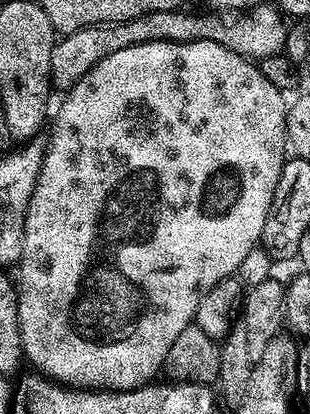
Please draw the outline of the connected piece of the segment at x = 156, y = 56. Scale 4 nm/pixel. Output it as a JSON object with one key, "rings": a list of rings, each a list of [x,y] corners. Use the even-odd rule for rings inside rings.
{"rings":[[[155,40],[155,41],[154,41],[154,42],[146,42],[146,43],[145,43],[145,44],[139,44],[139,45],[138,45],[138,46],[126,46],[126,50],[114,50],[114,54],[110,54],[110,55],[109,55],[109,56],[107,56],[107,57],[106,57],[106,58],[102,58],[102,62],[98,62],[98,63],[97,63],[97,64],[95,64],[95,66],[93,66],[93,67],[92,67],[92,68],[91,68],[91,69],[90,69],[90,71],[88,71],[88,72],[87,72],[87,74],[86,74],[86,75],[85,75],[85,76],[84,76],[84,77],[82,77],[82,78],[81,78],[81,80],[80,80],[80,81],[79,81],[79,82],[77,82],[77,83],[76,83],[76,85],[75,85],[75,86],[74,86],[74,87],[72,87],[72,88],[69,88],[69,89],[67,89],[67,91],[65,91],[65,92],[64,92],[64,93],[63,93],[63,96],[64,96],[64,101],[62,101],[62,102],[61,102],[61,104],[60,104],[60,109],[58,109],[58,110],[57,110],[57,112],[56,112],[56,109],[55,109],[55,112],[54,112],[54,115],[53,115],[53,116],[52,116],[52,117],[51,117],[51,120],[50,120],[50,128],[51,128],[51,124],[52,124],[52,133],[50,133],[50,134],[49,134],[49,136],[46,136],[46,147],[45,147],[45,149],[44,149],[44,161],[43,161],[43,162],[42,162],[42,170],[41,170],[41,171],[40,171],[40,173],[39,173],[39,174],[38,174],[38,178],[37,178],[37,179],[36,179],[36,185],[35,185],[35,186],[34,186],[34,194],[33,194],[33,195],[32,195],[32,197],[31,197],[31,198],[30,198],[30,206],[29,206],[29,207],[28,207],[28,209],[27,209],[27,210],[26,210],[26,222],[25,222],[25,223],[24,223],[24,237],[23,237],[23,238],[22,238],[22,254],[21,254],[21,255],[20,255],[20,258],[19,258],[19,261],[18,261],[18,269],[19,269],[19,268],[20,268],[20,280],[19,280],[19,276],[18,276],[18,299],[17,299],[17,302],[16,302],[16,305],[17,305],[17,306],[18,306],[18,322],[19,322],[19,323],[20,323],[20,329],[21,329],[21,330],[22,330],[22,346],[23,346],[23,347],[24,347],[24,354],[25,354],[25,357],[26,357],[26,360],[27,360],[27,363],[28,363],[28,364],[29,364],[29,365],[31,365],[31,364],[33,364],[33,366],[34,366],[34,367],[36,367],[36,368],[37,368],[37,370],[38,370],[38,371],[40,371],[40,372],[37,372],[37,373],[40,373],[40,374],[43,374],[43,375],[44,375],[44,376],[45,376],[45,377],[47,377],[47,379],[49,379],[49,380],[51,380],[51,381],[53,381],[53,382],[55,382],[55,383],[57,383],[57,384],[59,384],[59,385],[61,385],[61,386],[67,386],[67,387],[70,387],[70,388],[75,388],[75,389],[77,389],[77,390],[103,390],[103,391],[105,391],[105,392],[129,392],[129,391],[130,391],[130,390],[134,390],[134,389],[135,389],[135,388],[142,388],[142,387],[144,387],[144,385],[145,385],[145,384],[150,384],[150,383],[153,383],[153,381],[155,381],[155,380],[156,380],[156,379],[157,379],[157,377],[159,377],[159,376],[156,376],[156,375],[158,375],[158,374],[159,374],[159,372],[162,372],[162,369],[163,369],[163,368],[164,368],[164,367],[165,367],[165,365],[167,365],[167,363],[168,363],[168,355],[169,355],[169,354],[170,354],[170,350],[171,350],[171,349],[172,349],[172,347],[173,347],[173,346],[174,346],[174,342],[175,342],[175,341],[176,341],[176,339],[177,339],[177,338],[178,338],[178,334],[182,334],[182,330],[186,330],[186,329],[187,329],[187,328],[191,328],[191,327],[193,327],[193,324],[194,324],[194,321],[195,321],[195,318],[196,318],[196,311],[197,311],[197,310],[198,310],[198,306],[199,306],[199,305],[200,305],[200,300],[201,300],[201,299],[202,299],[202,297],[203,297],[203,296],[205,296],[205,295],[206,295],[206,294],[207,294],[207,292],[209,292],[209,290],[211,290],[211,289],[212,289],[212,288],[213,288],[213,287],[214,287],[214,286],[218,286],[218,282],[222,282],[222,281],[223,281],[223,280],[226,280],[226,279],[229,279],[229,278],[232,278],[232,277],[235,277],[235,276],[236,276],[236,275],[237,275],[237,272],[238,272],[238,270],[239,270],[239,266],[240,266],[240,265],[242,265],[242,260],[243,260],[243,259],[244,259],[244,257],[245,257],[245,256],[246,256],[246,254],[248,254],[248,253],[249,253],[249,252],[250,252],[250,250],[251,250],[251,249],[252,249],[252,248],[255,248],[255,247],[257,247],[257,245],[259,245],[259,244],[260,244],[260,243],[261,243],[261,240],[262,240],[262,237],[263,237],[263,235],[264,235],[264,227],[265,227],[265,226],[266,226],[266,218],[267,218],[267,217],[268,217],[268,211],[269,211],[269,210],[270,210],[270,206],[271,206],[271,205],[272,205],[272,199],[273,199],[273,198],[274,198],[274,190],[275,190],[275,189],[276,189],[276,187],[277,187],[277,186],[278,186],[278,178],[279,178],[279,177],[280,177],[280,175],[281,175],[281,174],[282,174],[282,170],[283,170],[283,169],[284,169],[284,162],[285,162],[285,159],[286,159],[286,145],[285,145],[285,143],[284,143],[284,131],[285,131],[285,130],[286,130],[286,122],[285,122],[285,121],[284,121],[284,119],[285,119],[285,118],[286,118],[286,110],[287,110],[287,109],[288,109],[288,100],[287,100],[287,99],[286,99],[286,96],[285,96],[285,93],[284,93],[284,92],[282,92],[282,91],[281,91],[281,90],[279,90],[279,88],[277,88],[277,86],[274,86],[274,84],[273,84],[273,83],[272,83],[272,82],[270,82],[270,80],[269,80],[269,79],[268,79],[268,78],[266,78],[266,76],[265,76],[265,75],[264,75],[264,73],[263,73],[263,72],[262,72],[262,70],[261,70],[261,69],[260,69],[260,67],[259,67],[259,66],[257,66],[257,65],[256,65],[256,64],[255,64],[255,63],[253,63],[253,61],[250,61],[250,60],[247,60],[247,59],[246,59],[246,57],[244,57],[244,56],[239,56],[239,55],[238,55],[238,54],[234,54],[234,50],[226,50],[226,46],[218,46],[218,42],[210,42],[210,41],[209,41],[209,40],[199,40],[199,41],[198,41],[198,42],[186,42],[186,43],[185,43],[185,44],[183,44],[183,43],[182,43],[182,42],[174,42],[174,41],[173,41],[173,40]]]}

